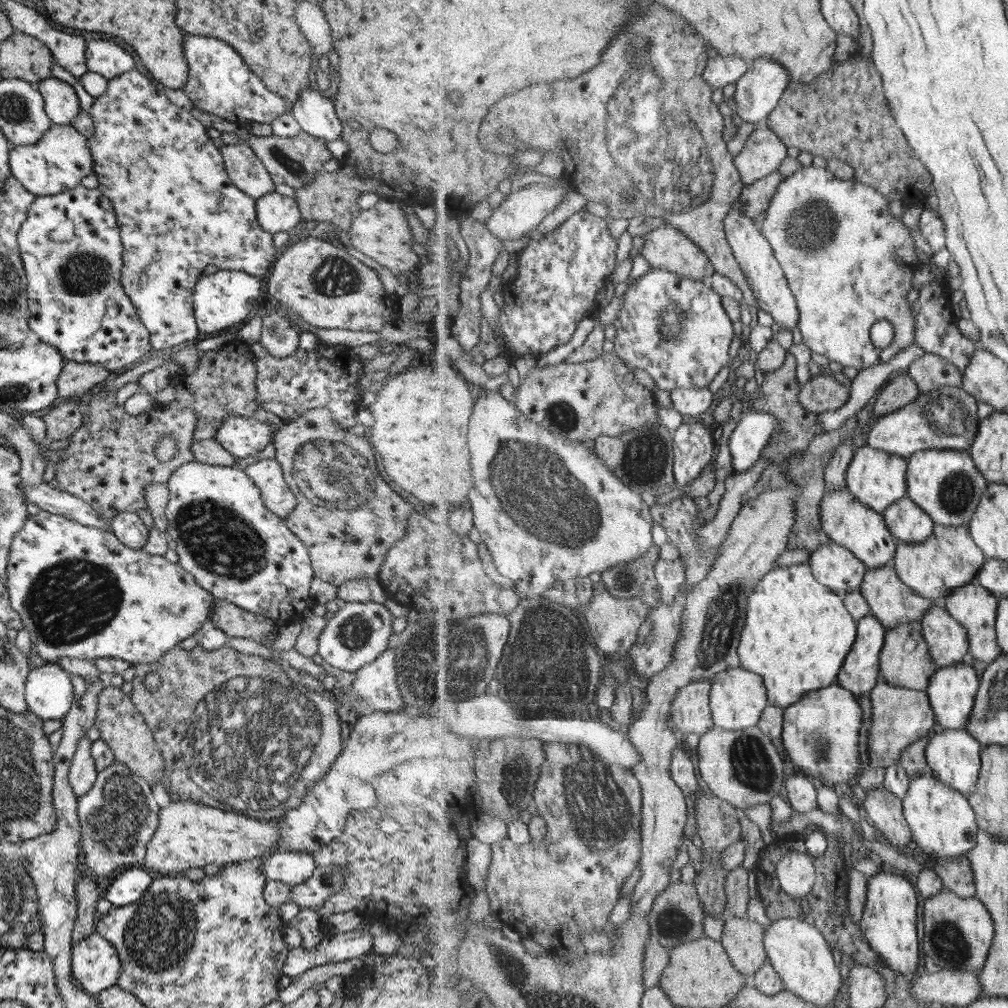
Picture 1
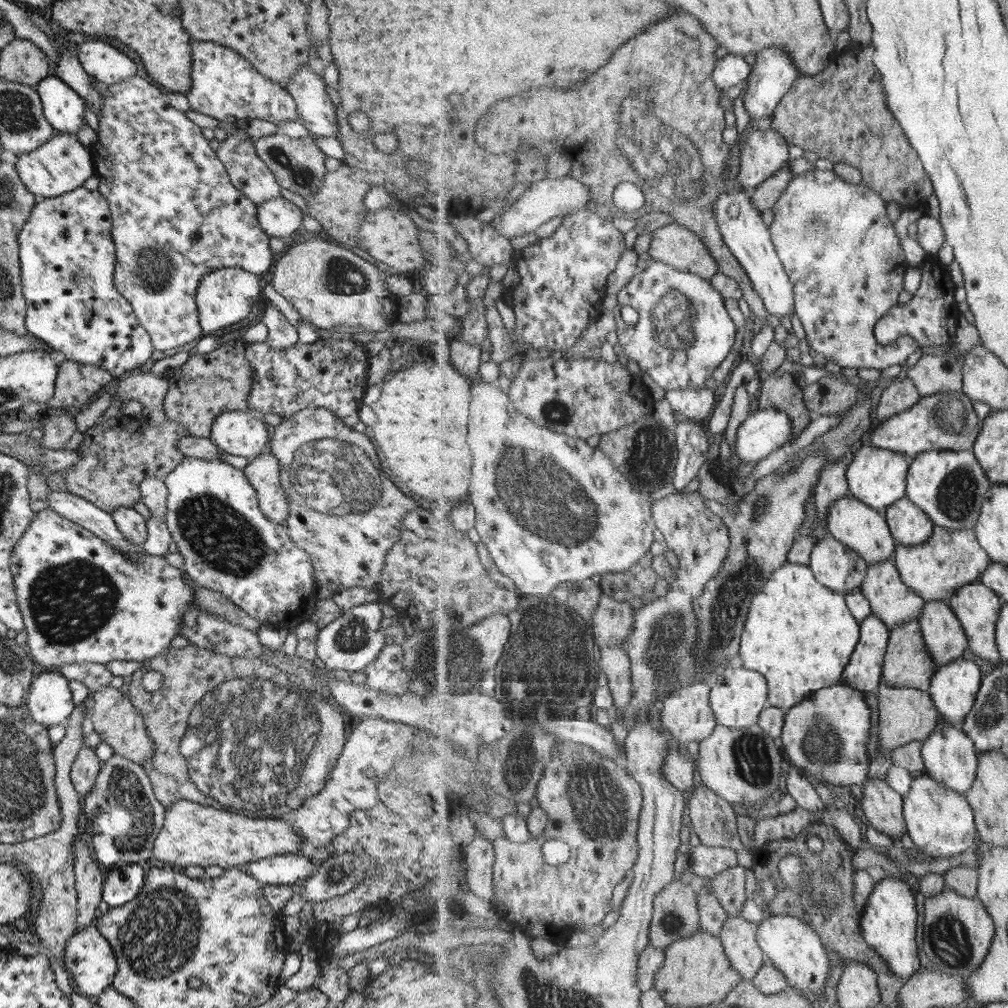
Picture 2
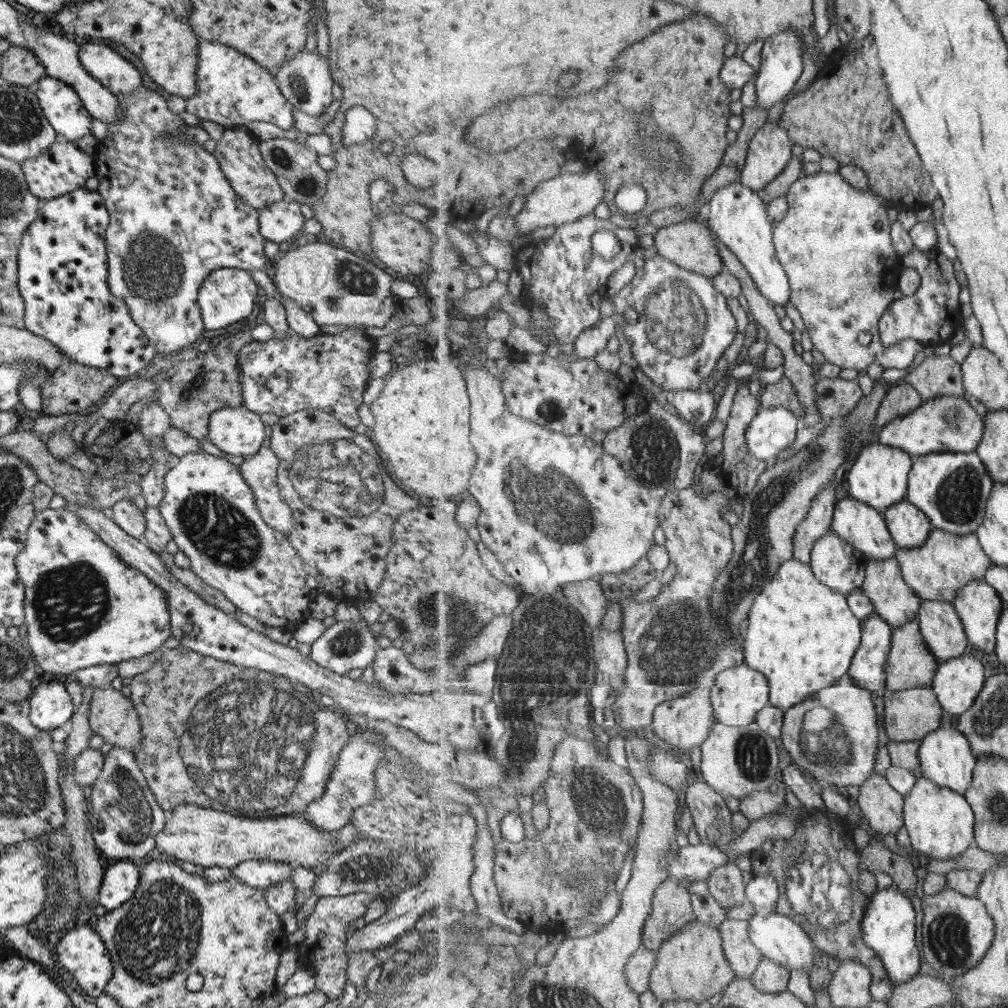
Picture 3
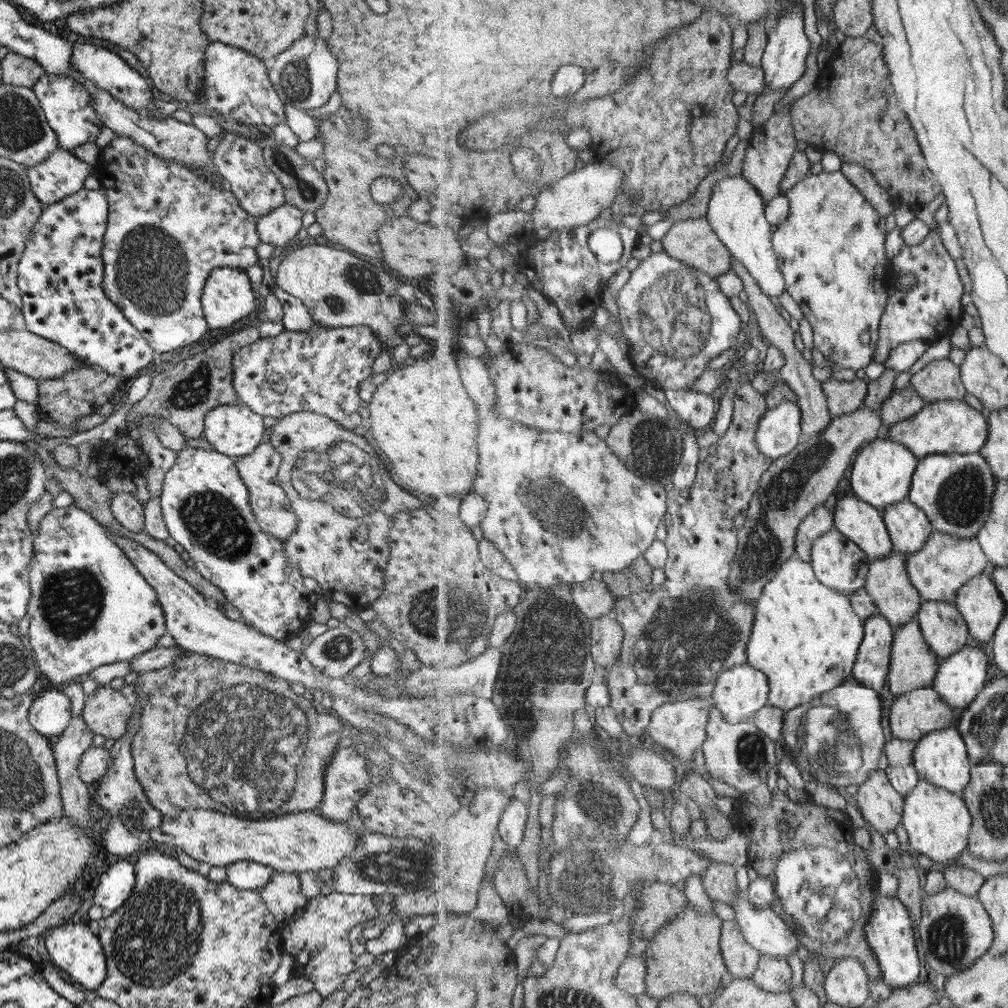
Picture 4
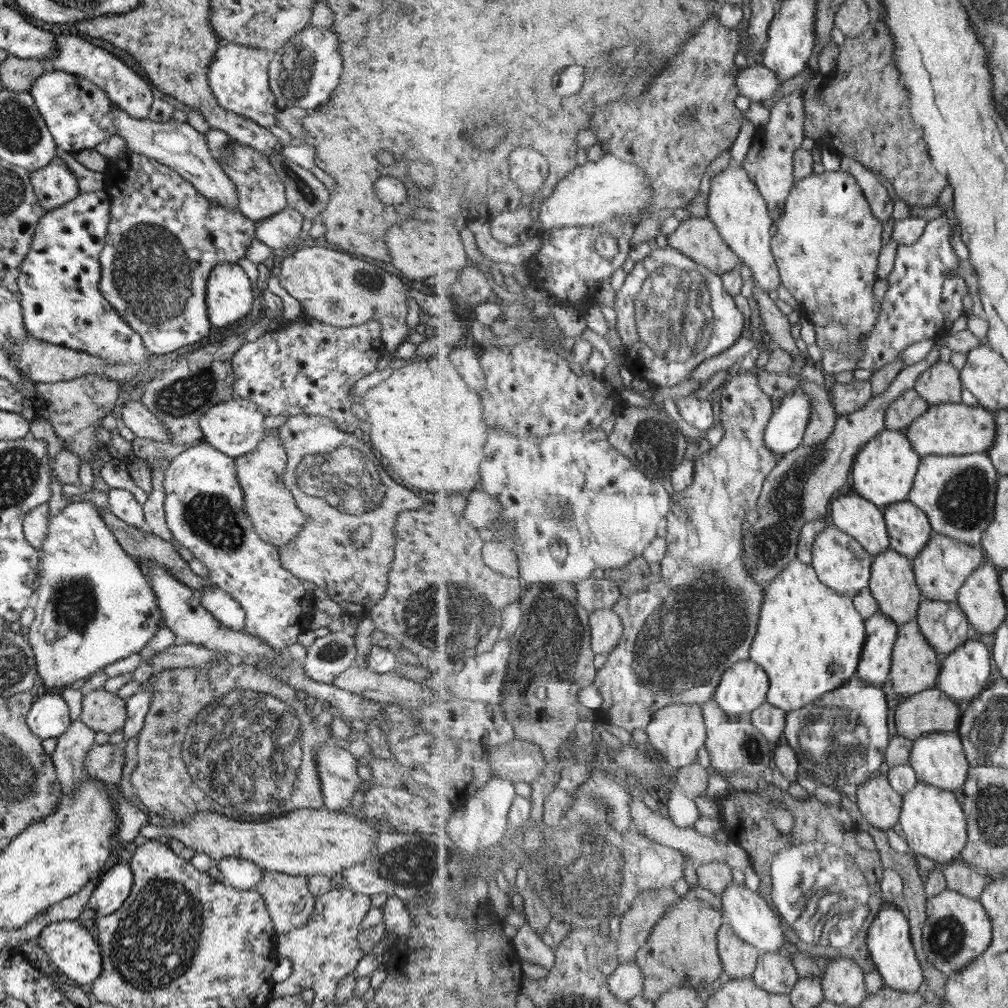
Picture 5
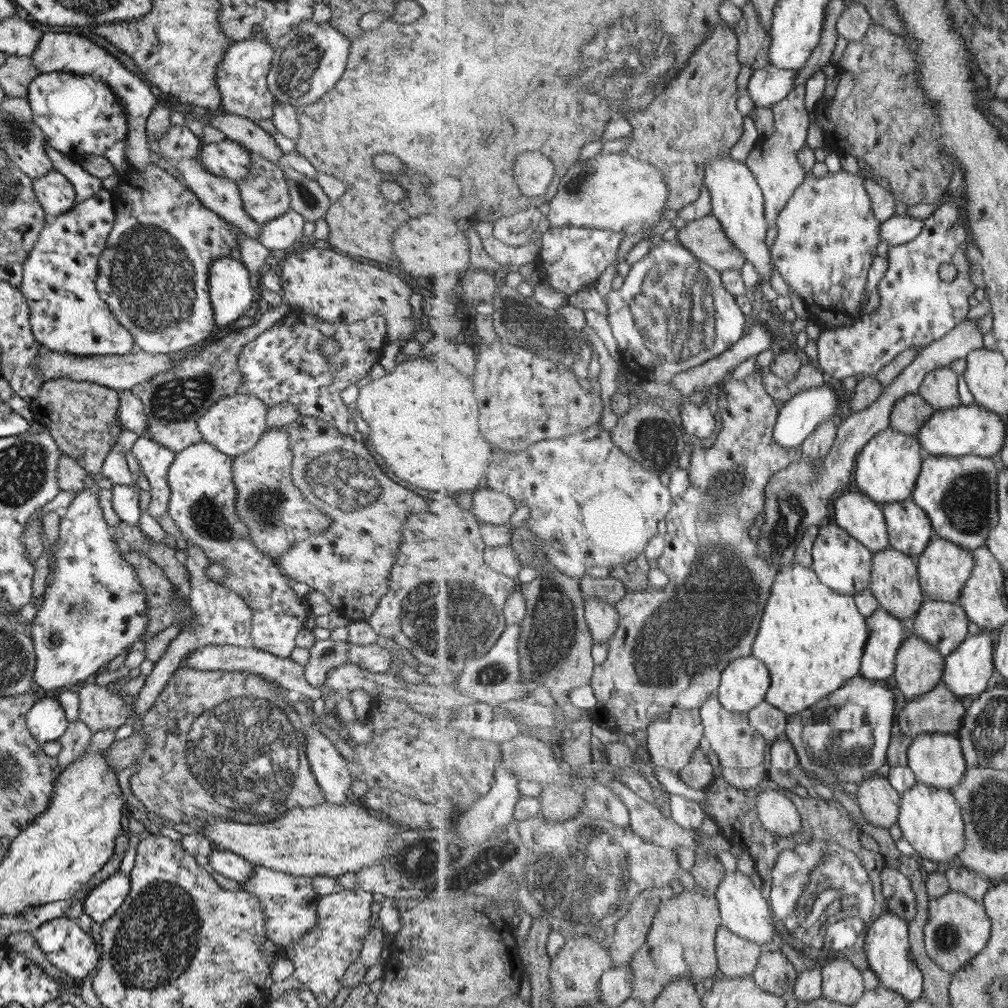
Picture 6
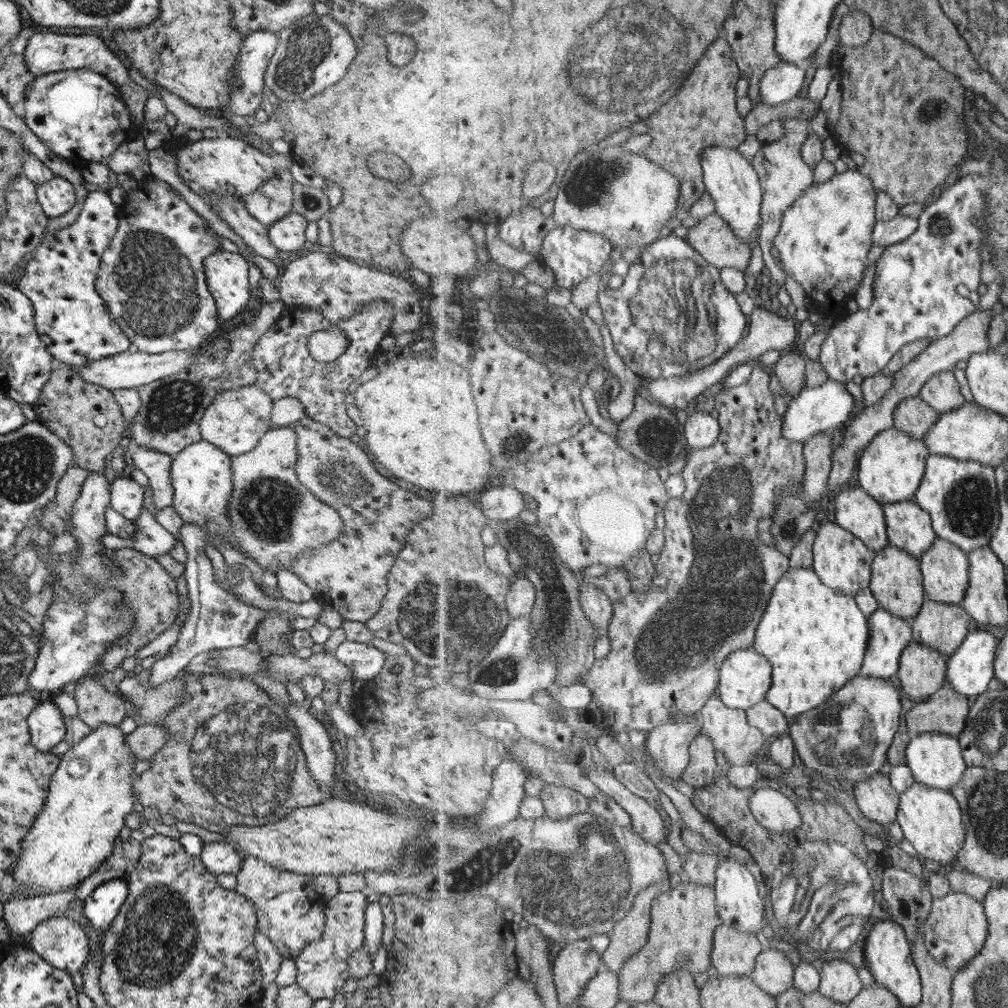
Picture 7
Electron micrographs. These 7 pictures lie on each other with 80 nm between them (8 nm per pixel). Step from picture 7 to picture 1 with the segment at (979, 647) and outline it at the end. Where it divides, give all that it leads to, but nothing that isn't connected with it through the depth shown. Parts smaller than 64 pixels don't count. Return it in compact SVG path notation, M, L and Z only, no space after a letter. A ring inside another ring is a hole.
M962 662L953 663L937 671L932 676L927 691L930 696L930 703L936 712L938 724L945 729L965 729L973 710L975 710L979 689L979 674L969 662L965 664Z

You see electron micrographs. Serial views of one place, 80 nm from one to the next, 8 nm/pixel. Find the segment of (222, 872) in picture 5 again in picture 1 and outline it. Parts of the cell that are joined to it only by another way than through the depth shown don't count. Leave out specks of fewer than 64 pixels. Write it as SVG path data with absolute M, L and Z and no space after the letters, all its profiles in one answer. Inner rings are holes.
M277 852L263 860L261 875L266 881L273 880L293 886L310 878L315 868L311 852Z

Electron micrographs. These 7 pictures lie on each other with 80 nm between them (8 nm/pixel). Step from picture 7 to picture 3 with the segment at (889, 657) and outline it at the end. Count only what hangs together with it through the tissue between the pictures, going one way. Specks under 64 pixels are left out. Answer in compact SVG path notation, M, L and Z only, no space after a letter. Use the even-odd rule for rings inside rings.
M873 614L862 621L862 629L862 643L853 657L848 679L872 692L886 689L888 656L892 649L892 625Z

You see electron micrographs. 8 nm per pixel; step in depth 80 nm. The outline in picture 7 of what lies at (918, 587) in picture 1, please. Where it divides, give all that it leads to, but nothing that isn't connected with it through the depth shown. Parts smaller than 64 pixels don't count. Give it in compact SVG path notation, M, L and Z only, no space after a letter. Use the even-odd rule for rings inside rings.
M937 537L920 560L928 600L959 604L965 600L972 563L964 549Z

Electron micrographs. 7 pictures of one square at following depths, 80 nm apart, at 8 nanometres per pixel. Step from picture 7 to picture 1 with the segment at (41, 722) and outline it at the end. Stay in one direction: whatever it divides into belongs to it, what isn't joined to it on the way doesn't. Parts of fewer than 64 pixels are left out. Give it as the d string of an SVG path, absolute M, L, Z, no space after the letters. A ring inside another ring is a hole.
M34 661L24 684L27 710L42 721L62 719L73 701L69 677L57 662Z

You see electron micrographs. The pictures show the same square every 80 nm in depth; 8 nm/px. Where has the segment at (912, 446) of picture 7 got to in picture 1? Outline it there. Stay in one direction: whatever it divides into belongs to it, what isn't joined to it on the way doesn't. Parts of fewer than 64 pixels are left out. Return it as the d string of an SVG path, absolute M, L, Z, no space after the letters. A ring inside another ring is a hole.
M867 444L855 453L846 474L846 482L853 496L883 514L893 503L908 495L908 459Z

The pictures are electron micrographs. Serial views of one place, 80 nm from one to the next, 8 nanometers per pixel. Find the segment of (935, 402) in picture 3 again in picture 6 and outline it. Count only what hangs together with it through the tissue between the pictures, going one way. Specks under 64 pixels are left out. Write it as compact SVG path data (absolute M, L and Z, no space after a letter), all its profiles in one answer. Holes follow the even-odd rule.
M961 405L945 411L936 411L929 423L921 428L917 438L926 455L933 456L984 456L998 458L1004 450L1007 426L1004 419L984 406Z

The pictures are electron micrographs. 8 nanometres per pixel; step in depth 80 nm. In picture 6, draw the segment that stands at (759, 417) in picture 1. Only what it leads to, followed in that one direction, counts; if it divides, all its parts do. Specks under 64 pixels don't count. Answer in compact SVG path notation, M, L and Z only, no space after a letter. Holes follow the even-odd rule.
M821 386L799 391L780 408L774 439L784 447L801 447L817 427L827 421L833 421L843 410L843 400L831 386Z

